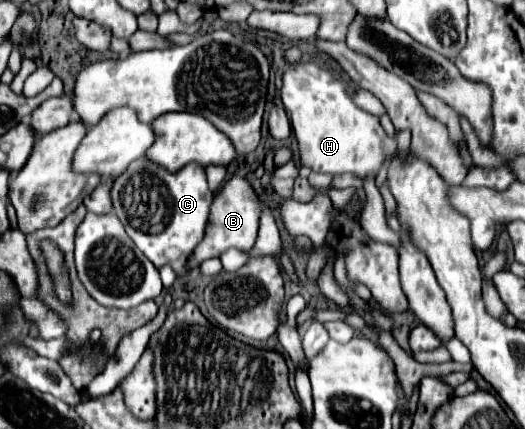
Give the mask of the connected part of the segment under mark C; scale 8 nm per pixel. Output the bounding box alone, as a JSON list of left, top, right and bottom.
[111,157,213,277]

